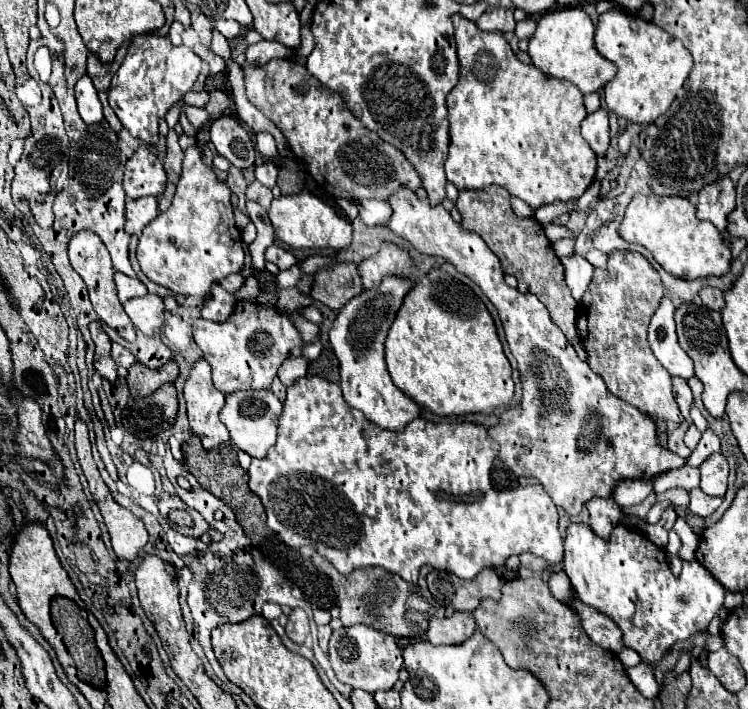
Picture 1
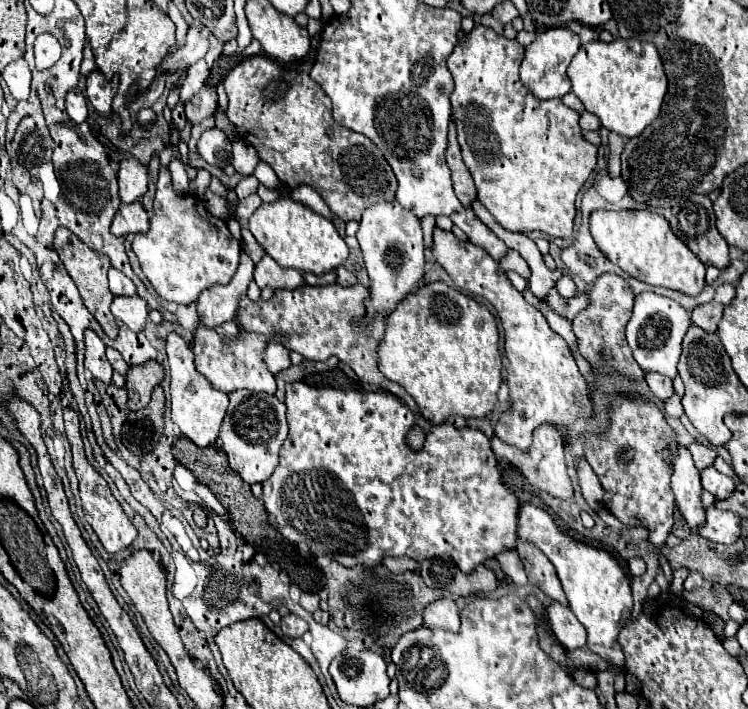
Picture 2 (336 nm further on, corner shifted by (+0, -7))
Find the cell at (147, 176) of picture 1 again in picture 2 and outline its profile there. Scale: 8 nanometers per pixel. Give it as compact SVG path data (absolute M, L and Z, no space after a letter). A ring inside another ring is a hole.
M130 157L120 161L120 171L118 171L118 187L120 187L120 199L122 203L134 203L138 201L146 189L148 189L148 173L146 167Z

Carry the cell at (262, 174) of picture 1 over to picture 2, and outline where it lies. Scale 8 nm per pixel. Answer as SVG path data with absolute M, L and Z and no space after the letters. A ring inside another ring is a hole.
M234 139L232 147L234 147L234 151L232 151L232 165L234 165L234 169L238 173L242 173L242 175L252 175L256 165L258 165L258 161L260 161L256 151L254 151L254 147L246 145L242 139Z

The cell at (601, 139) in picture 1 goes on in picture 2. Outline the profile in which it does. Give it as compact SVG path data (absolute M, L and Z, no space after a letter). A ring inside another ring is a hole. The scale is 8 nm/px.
M588 111L580 113L580 129L582 129L582 131L598 131L598 129L600 129L598 117L592 115L592 113L588 113Z

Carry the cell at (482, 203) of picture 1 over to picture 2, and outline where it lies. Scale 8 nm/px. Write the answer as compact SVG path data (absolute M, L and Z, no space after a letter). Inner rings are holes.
M450 123L448 127L448 149L446 149L446 163L452 171L452 183L454 183L454 191L456 197L460 199L462 205L470 207L472 201L476 199L476 185L470 177L470 171L466 169L462 155L460 155L460 145L456 141L456 127L454 123Z

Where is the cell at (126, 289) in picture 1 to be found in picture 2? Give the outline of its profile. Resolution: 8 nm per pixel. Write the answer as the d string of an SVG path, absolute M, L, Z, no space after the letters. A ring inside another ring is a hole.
M118 269L108 271L108 283L110 283L112 295L134 295L136 293L134 283L126 275L122 275L122 271Z

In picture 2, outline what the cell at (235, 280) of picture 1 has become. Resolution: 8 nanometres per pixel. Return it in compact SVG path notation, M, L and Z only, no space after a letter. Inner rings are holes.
M264 255L256 267L254 267L254 281L258 287L272 287L272 289L294 289L304 283L304 277L300 271L290 271L290 269L280 269L274 259Z

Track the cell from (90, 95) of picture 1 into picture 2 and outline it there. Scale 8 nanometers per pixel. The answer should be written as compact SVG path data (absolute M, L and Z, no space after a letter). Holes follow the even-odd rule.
M70 89L66 93L66 113L74 123L84 123L88 117L86 109L86 97L82 95L80 89Z

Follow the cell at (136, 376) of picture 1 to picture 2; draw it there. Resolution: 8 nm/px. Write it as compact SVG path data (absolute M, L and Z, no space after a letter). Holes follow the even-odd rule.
M156 361L128 369L126 389L128 389L130 411L138 411L138 409L146 407L146 403L150 401L152 389L162 381L162 377L164 377L164 369Z

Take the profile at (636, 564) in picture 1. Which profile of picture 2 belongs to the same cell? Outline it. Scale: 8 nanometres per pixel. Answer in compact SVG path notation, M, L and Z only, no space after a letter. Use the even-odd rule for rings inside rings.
M522 503L520 507L518 535L528 543L536 545L542 553L546 553L546 557L556 567L568 605L588 633L586 647L596 655L600 655L602 659L610 661L612 665L624 667L624 653L618 643L618 633L626 623L626 619L630 617L632 593L630 593L630 581L622 571L620 563L610 553L578 543L572 537L564 535L564 529L556 525L544 509L532 503Z

